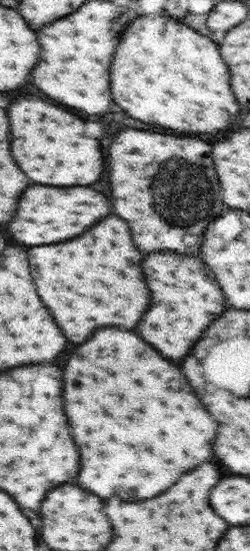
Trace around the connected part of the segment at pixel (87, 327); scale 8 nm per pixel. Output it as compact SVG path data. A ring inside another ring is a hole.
M108 215L82 237L28 249L32 279L40 299L46 303L56 323L74 343L84 343L94 329L116 325L134 329L150 307L150 291L142 273L142 255L136 249L126 221Z

